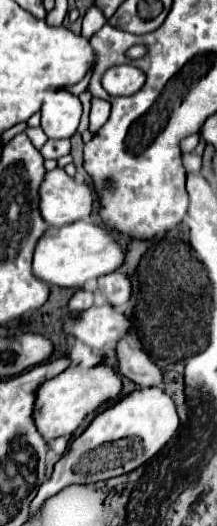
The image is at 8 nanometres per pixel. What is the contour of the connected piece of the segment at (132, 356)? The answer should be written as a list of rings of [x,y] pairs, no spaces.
[[[121,339],[121,343],[117,343],[117,355],[119,355],[119,371],[121,375],[129,377],[131,381],[135,381],[139,387],[147,389],[147,387],[161,387],[163,389],[163,369],[157,367],[145,351],[133,351],[125,339]]]

